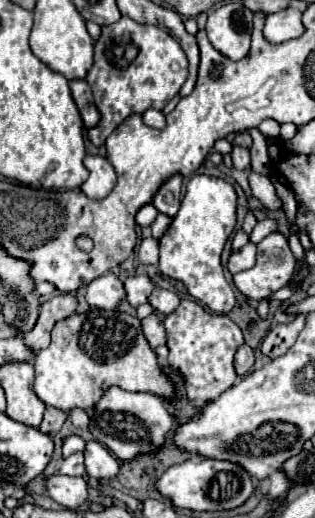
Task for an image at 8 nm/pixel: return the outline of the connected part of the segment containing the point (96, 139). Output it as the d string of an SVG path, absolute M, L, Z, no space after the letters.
M130 17L102 27L102 35L94 43L94 65L86 77L94 93L94 103L102 115L98 127L88 129L90 141L100 147L128 115L152 107L162 109L180 91L186 77L188 59L178 41L166 31L154 25L140 25Z

